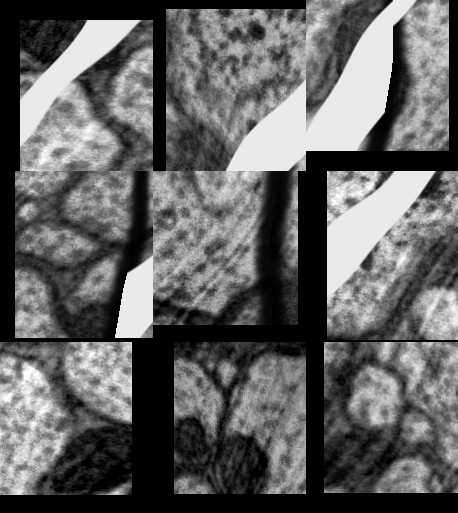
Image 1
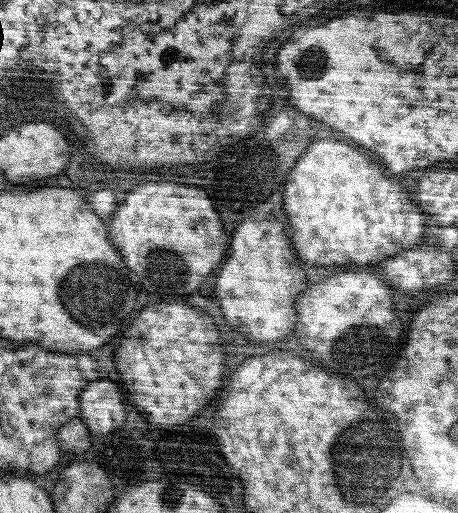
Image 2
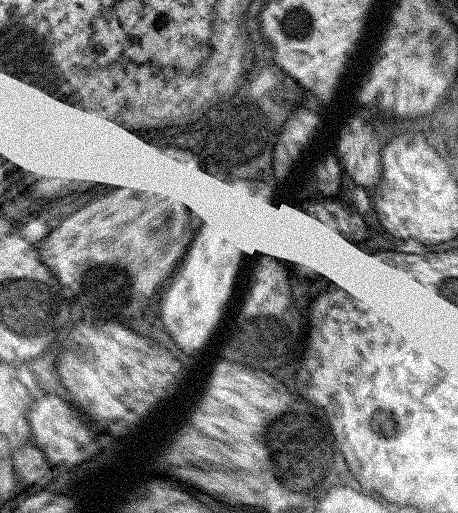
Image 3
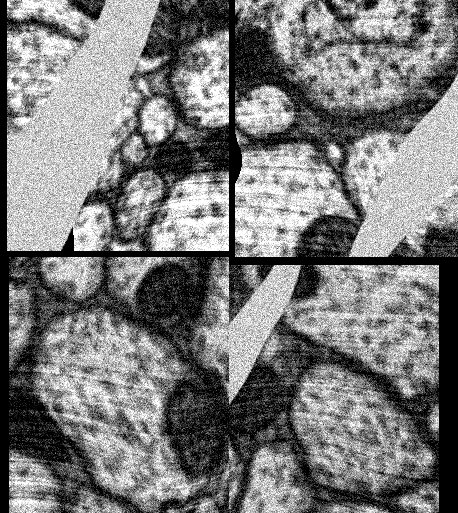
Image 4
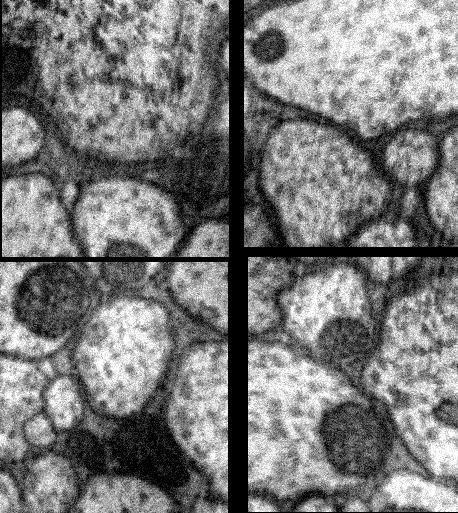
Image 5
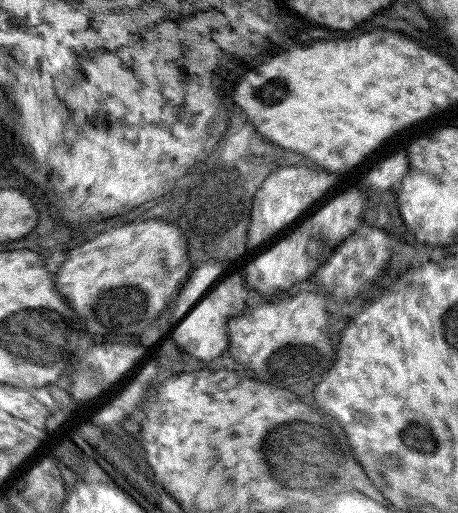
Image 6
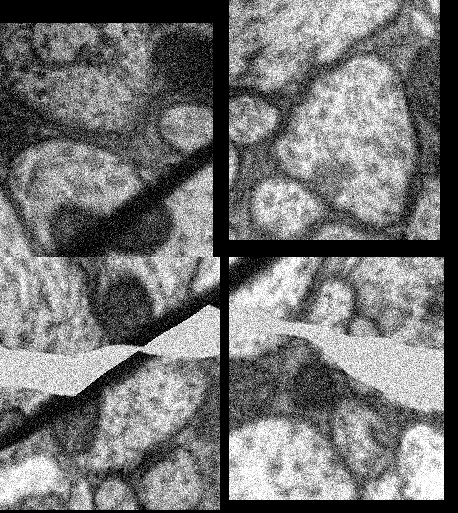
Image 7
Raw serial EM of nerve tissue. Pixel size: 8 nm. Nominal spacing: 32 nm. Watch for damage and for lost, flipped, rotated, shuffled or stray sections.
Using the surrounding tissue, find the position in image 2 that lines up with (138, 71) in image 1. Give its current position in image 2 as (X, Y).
(199, 213)

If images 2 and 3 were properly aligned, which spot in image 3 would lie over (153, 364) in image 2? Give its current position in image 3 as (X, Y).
(112, 387)

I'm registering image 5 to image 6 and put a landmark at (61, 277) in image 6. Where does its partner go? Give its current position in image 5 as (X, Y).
(76, 219)

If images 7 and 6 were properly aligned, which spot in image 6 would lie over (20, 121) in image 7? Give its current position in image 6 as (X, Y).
(187, 192)

